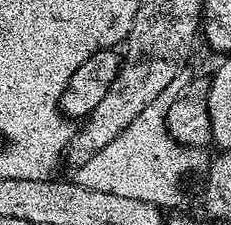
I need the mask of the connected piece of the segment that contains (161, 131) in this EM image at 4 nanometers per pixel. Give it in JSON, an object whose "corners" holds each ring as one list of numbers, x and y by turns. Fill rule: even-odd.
{"corners":[[158,99,150,103,114,141,107,143,107,147,99,151,97,157,87,159,87,163,79,166,81,184,95,191,127,193,135,199,148,200,152,205,168,207,175,204,181,197,181,180,184,179,185,173,191,172,200,163,203,153,200,149,185,148,169,134,169,128,165,122,168,110,168,100]]}

